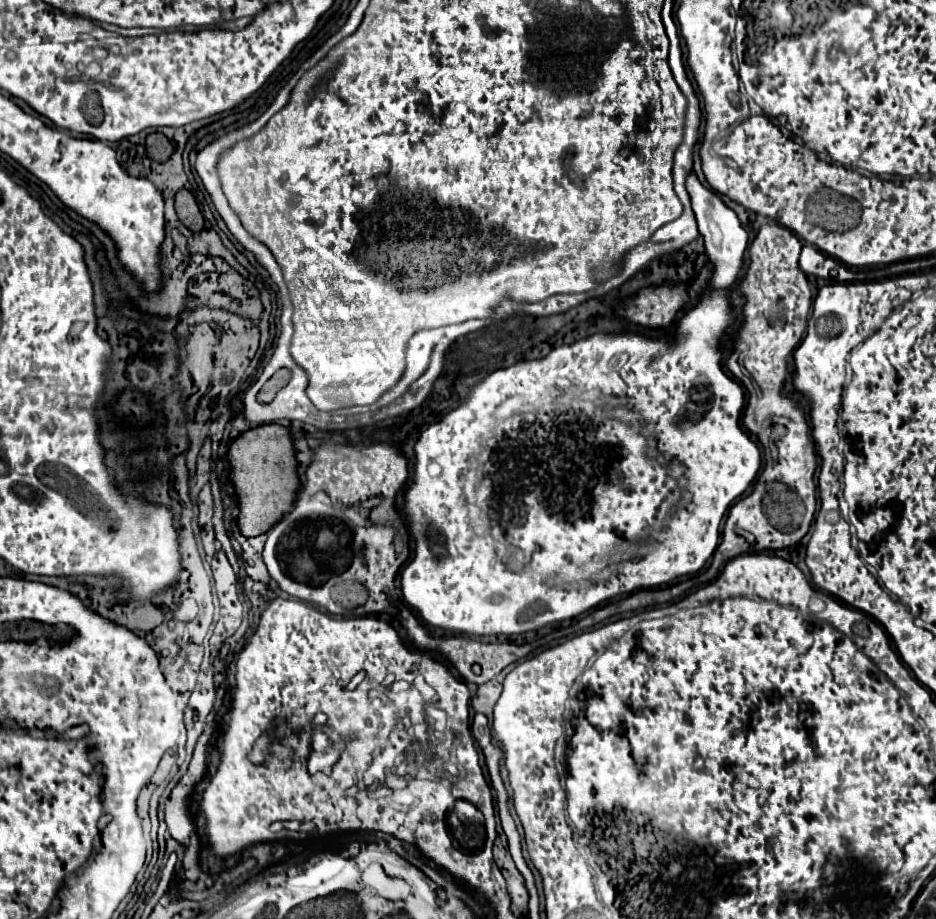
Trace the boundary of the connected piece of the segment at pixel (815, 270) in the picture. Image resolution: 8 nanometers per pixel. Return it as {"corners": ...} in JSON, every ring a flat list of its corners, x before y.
{"corners":[[805,245,802,247,799,257,799,267,805,275,815,275,815,277,823,277,829,279,831,271,837,267,837,261,831,259,813,245]]}

